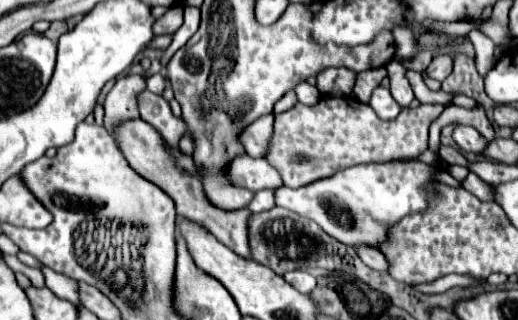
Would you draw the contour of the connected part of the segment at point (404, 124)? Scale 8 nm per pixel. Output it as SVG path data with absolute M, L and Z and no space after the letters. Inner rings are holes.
M324 96L314 106L296 104L288 112L276 114L274 138L272 138L270 152L268 152L266 160L280 172L280 176L284 180L284 186L288 186L288 188L306 186L310 182L334 176L336 172L340 172L344 168L364 164L364 162L414 160L422 152L428 150L428 128L440 116L442 110L444 108L438 106L438 104L420 104L418 108L404 108L394 120L386 122L386 120L380 120L368 104L364 104L364 102L360 102L352 96L346 96L346 98L344 96L342 98Z

